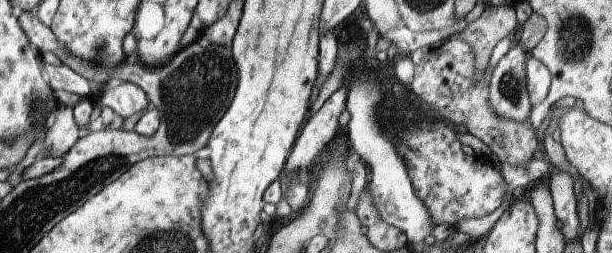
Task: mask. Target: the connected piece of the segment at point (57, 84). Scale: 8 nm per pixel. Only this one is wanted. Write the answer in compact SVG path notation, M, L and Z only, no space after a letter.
M43 63L43 71L49 86L55 92L64 90L78 94L80 97L92 98L97 93L97 88L90 80L77 74L67 65L53 66Z

